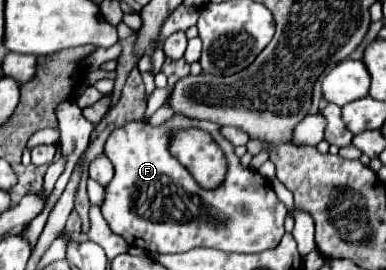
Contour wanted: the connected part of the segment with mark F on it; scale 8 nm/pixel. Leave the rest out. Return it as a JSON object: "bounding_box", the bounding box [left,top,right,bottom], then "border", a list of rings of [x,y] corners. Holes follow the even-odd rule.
{"bounding_box":[101,113,287,253],"border":[[[179,113],[165,123],[167,127],[155,127],[149,121],[129,121],[109,135],[103,153],[113,163],[115,175],[105,187],[101,215],[111,231],[133,247],[161,253],[185,253],[193,247],[213,247],[229,253],[259,253],[277,247],[285,233],[283,221],[287,217],[287,207],[277,199],[271,183],[261,173],[241,165],[235,147],[221,135],[221,125]],[[177,125],[197,125],[221,143],[229,159],[229,177],[221,189],[197,189],[189,171],[175,157],[169,157],[165,133],[177,129]]]}

